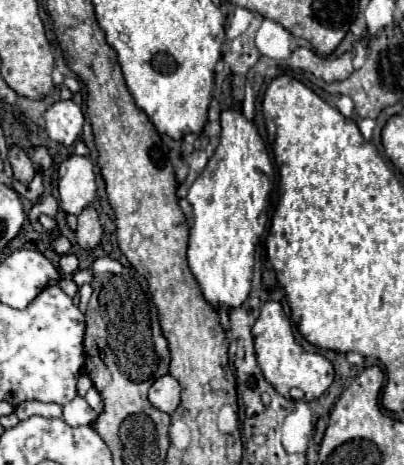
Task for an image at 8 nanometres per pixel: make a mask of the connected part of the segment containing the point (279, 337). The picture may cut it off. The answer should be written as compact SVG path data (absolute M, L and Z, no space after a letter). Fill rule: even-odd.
M265 302L261 308L261 316L257 318L253 330L251 330L253 338L255 338L255 354L257 354L257 364L263 370L267 382L273 384L273 388L289 398L289 390L293 386L301 388L305 392L305 400L313 400L319 398L333 382L333 366L327 358L323 358L321 354L309 354L305 352L293 338L291 332L291 322L287 318L287 314L283 312L279 302Z

